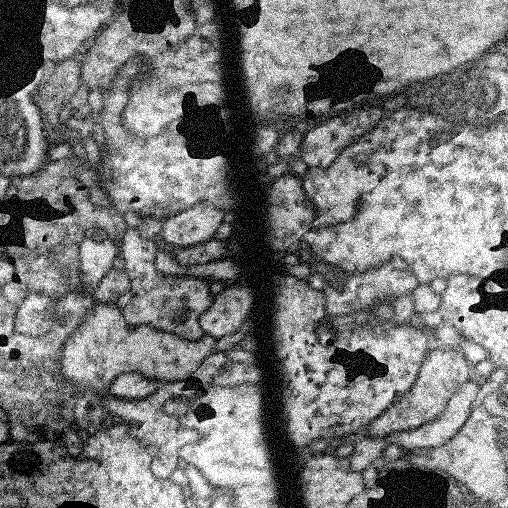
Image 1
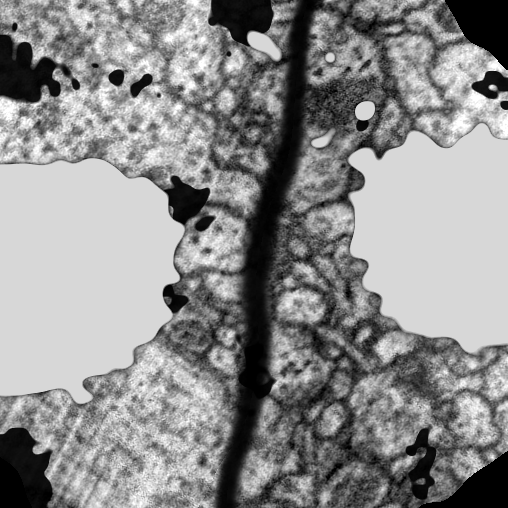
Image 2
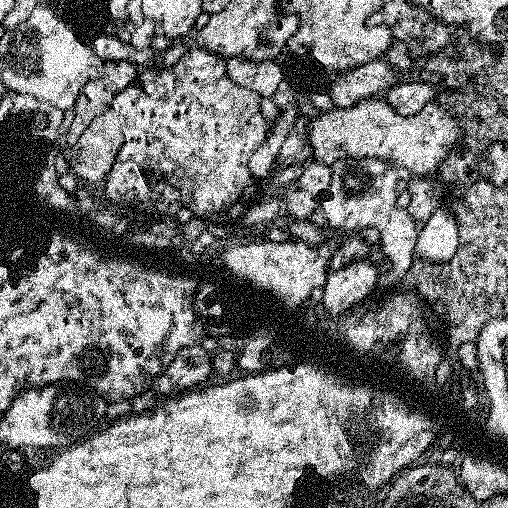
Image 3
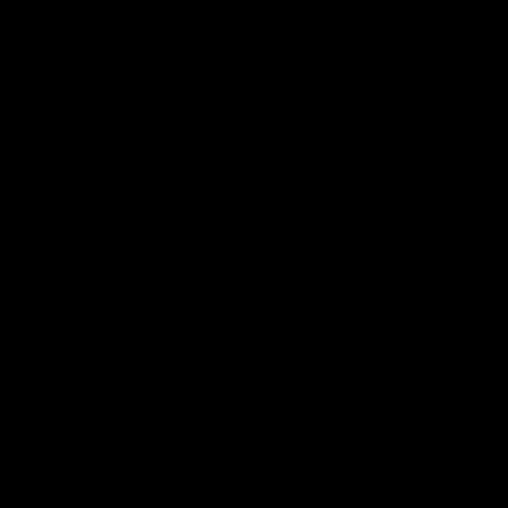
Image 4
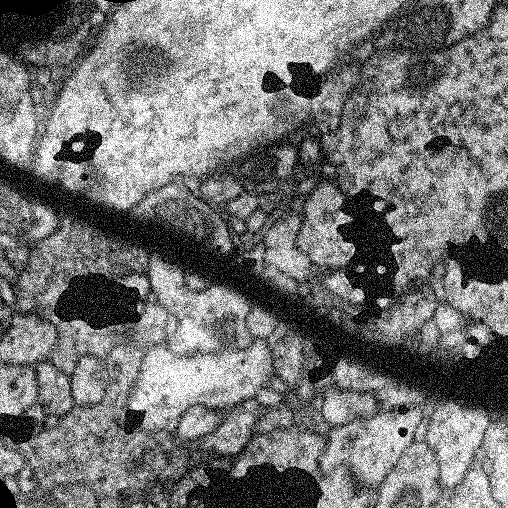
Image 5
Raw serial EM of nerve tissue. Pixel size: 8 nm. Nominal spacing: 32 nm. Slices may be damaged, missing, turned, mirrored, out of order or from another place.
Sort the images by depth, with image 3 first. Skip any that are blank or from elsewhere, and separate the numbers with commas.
3, 5, 1, 2

